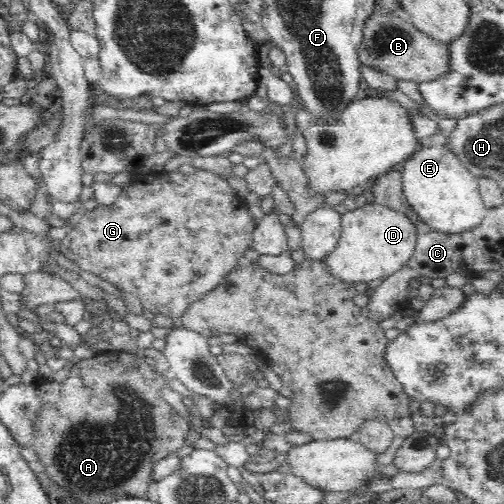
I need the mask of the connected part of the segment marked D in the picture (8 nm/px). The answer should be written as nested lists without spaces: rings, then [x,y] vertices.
[[[361,203],[355,209],[349,210],[341,215],[341,238],[337,243],[334,253],[326,260],[333,276],[346,282],[368,283],[377,279],[386,279],[399,272],[414,255],[418,238],[416,223],[400,211],[390,207],[374,203]]]

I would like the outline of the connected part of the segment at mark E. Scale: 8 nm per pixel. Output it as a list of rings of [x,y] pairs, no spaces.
[[[447,145],[420,147],[399,169],[406,200],[431,230],[456,234],[482,224],[487,208],[479,192],[479,177],[468,171]]]

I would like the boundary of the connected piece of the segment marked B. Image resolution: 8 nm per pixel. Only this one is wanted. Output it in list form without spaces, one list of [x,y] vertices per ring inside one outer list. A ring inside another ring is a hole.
[[[375,12],[366,21],[363,28],[360,60],[366,66],[378,69],[396,79],[412,82],[430,82],[442,76],[450,62],[448,44],[430,38],[421,33],[400,12]]]

